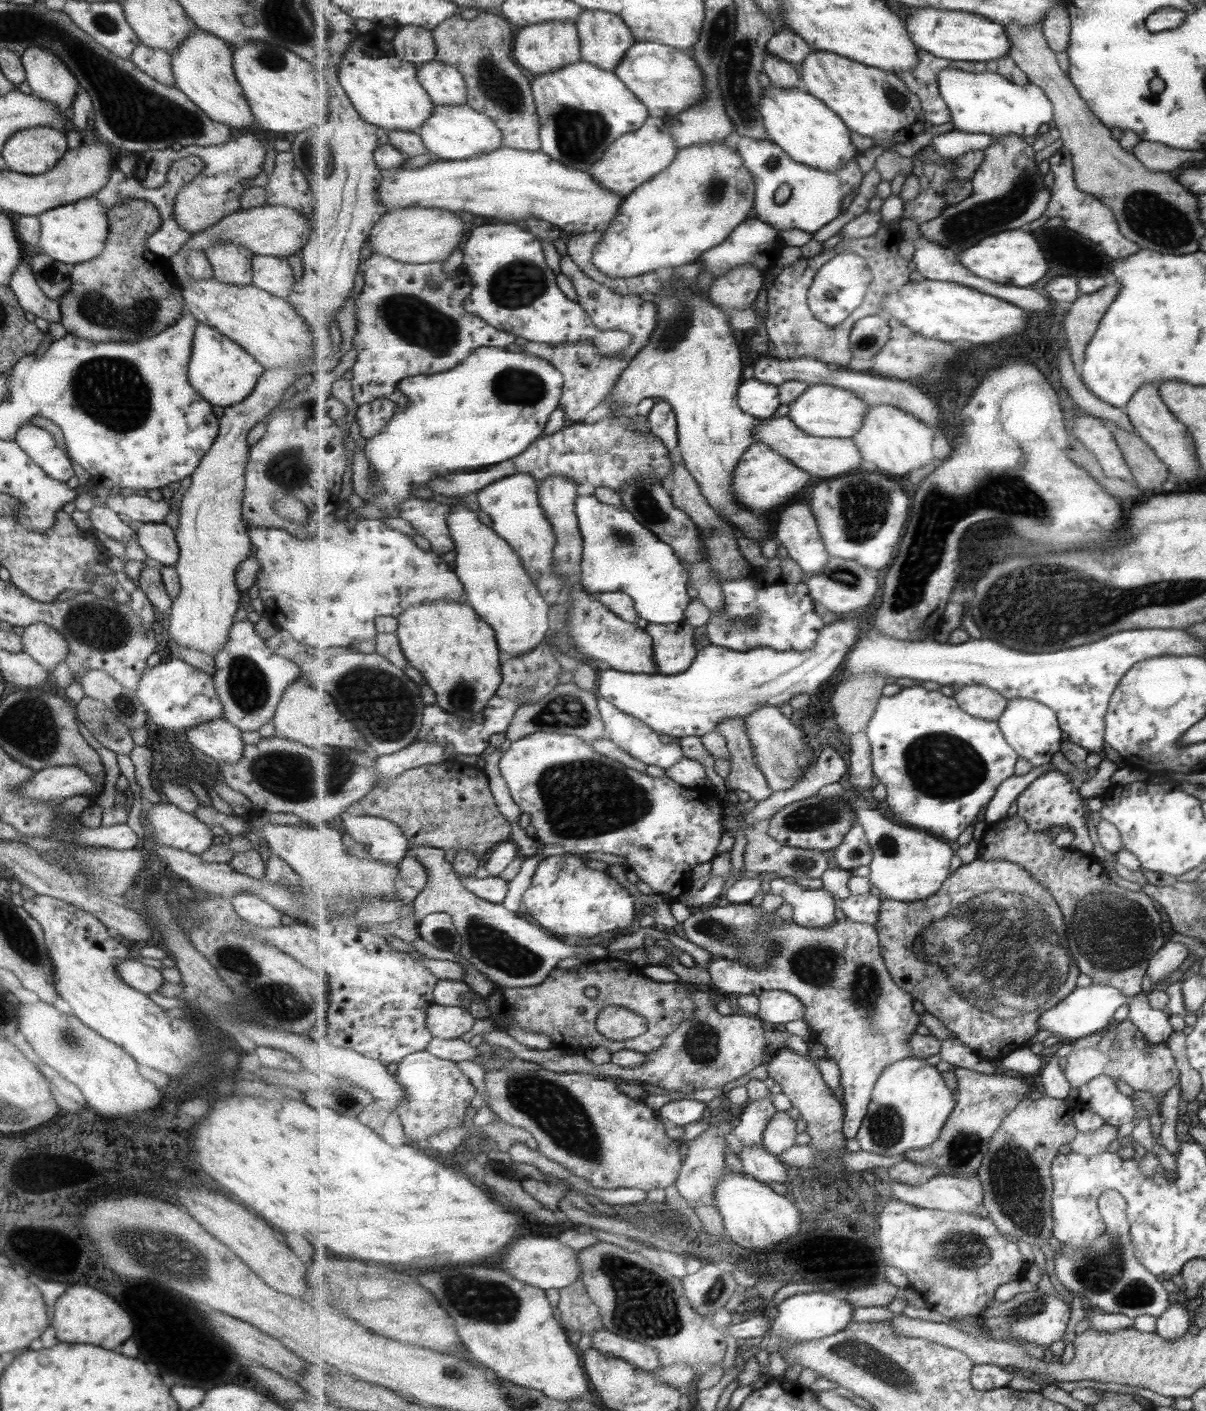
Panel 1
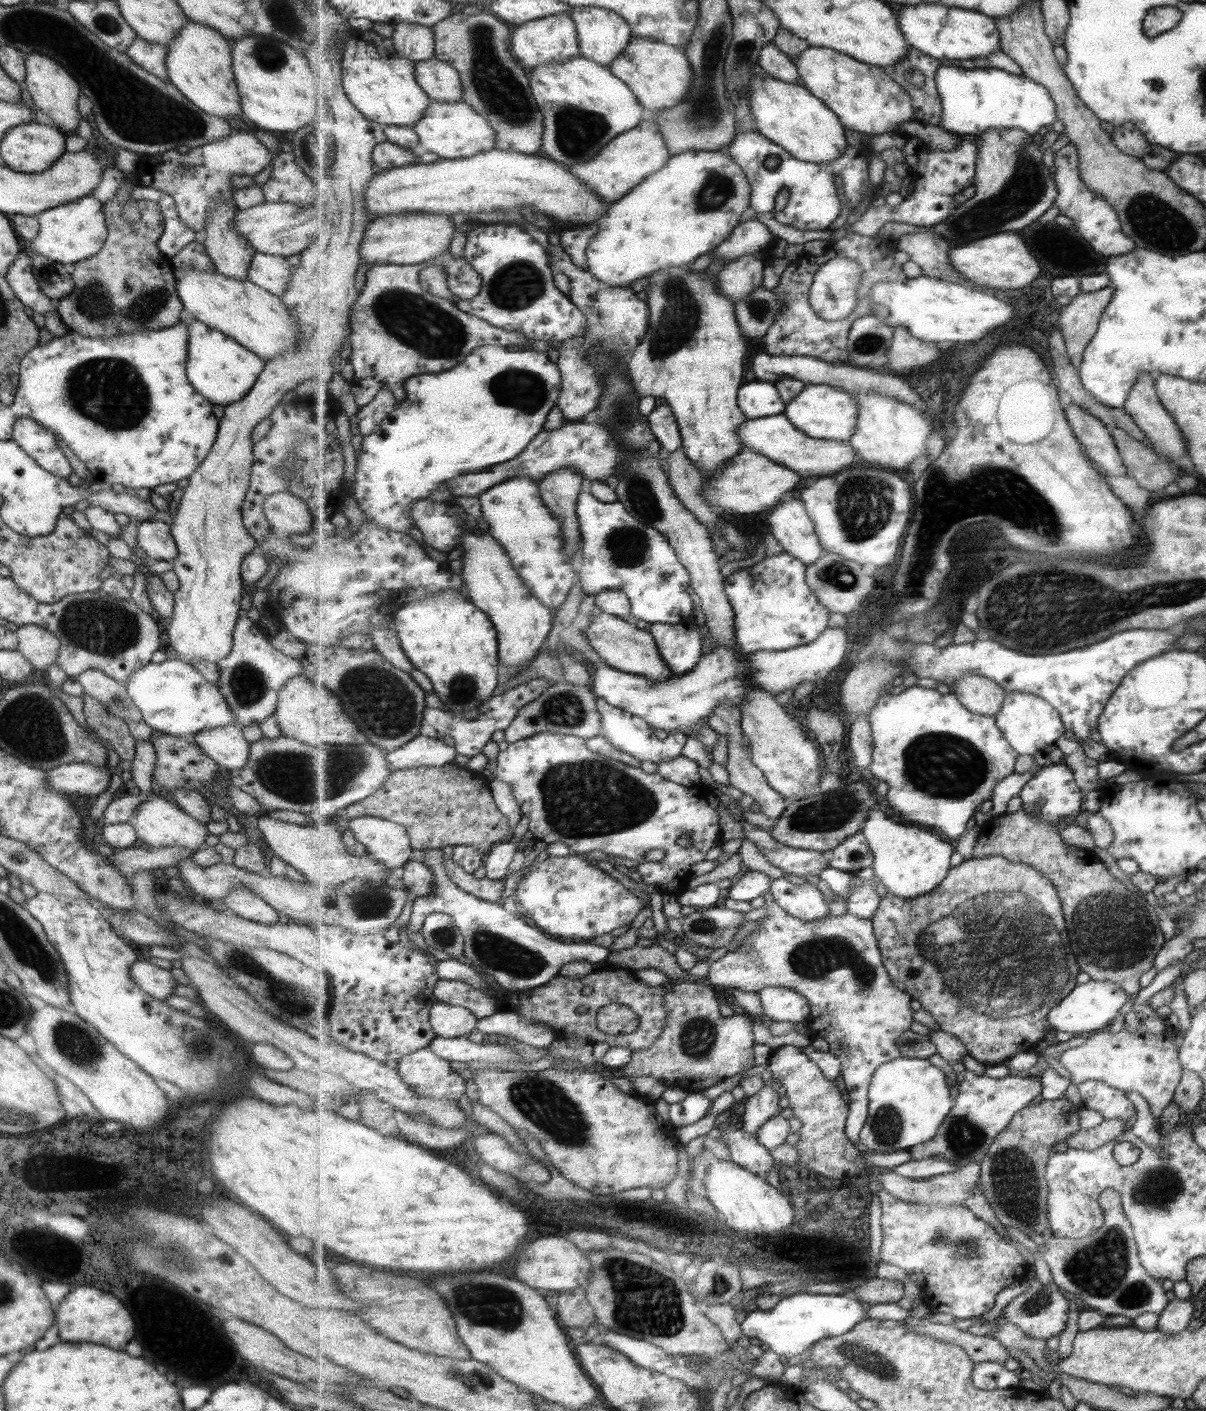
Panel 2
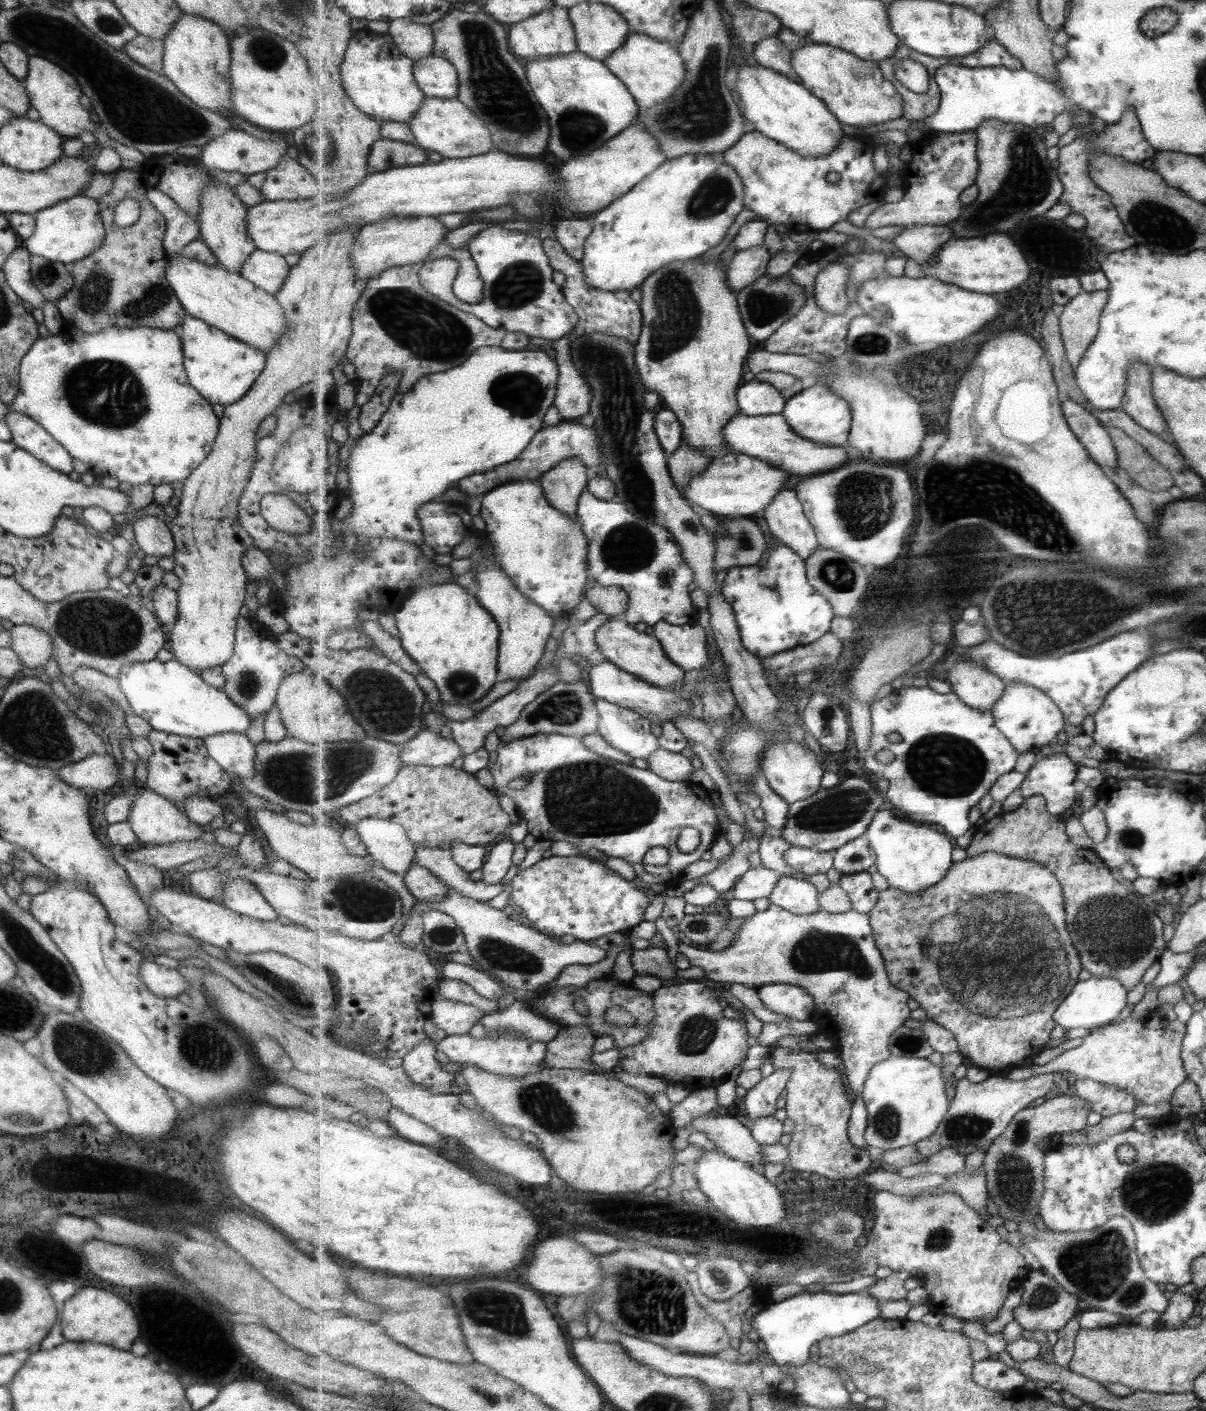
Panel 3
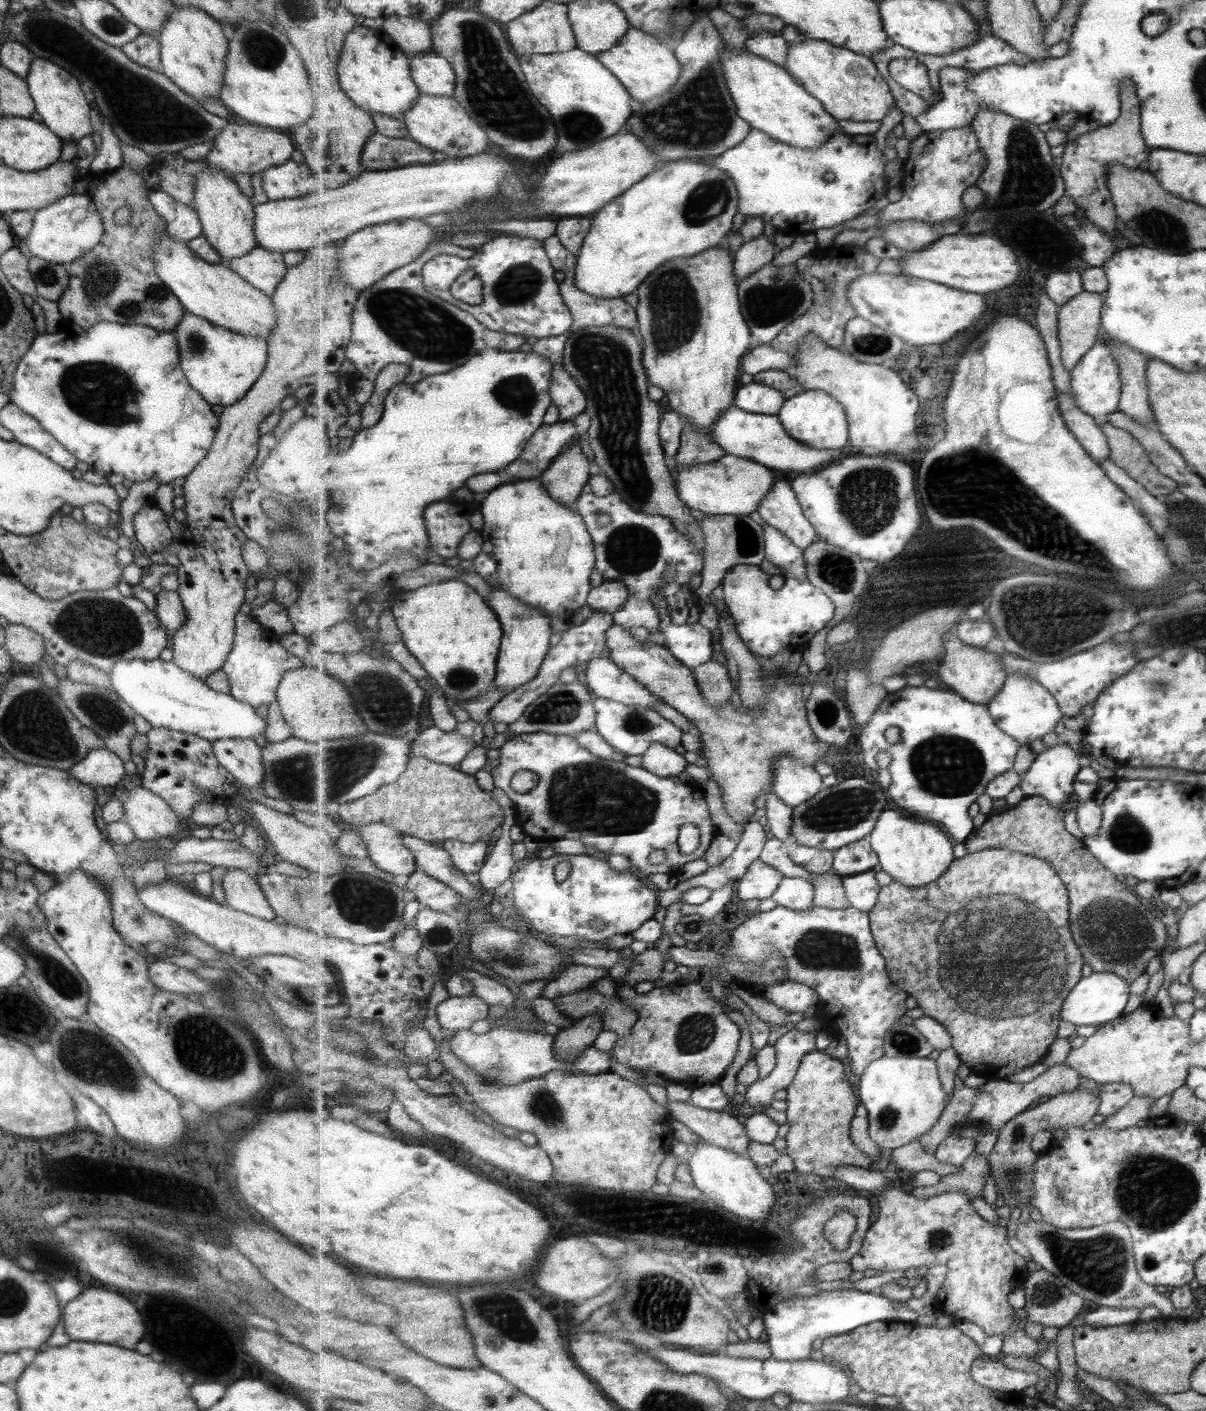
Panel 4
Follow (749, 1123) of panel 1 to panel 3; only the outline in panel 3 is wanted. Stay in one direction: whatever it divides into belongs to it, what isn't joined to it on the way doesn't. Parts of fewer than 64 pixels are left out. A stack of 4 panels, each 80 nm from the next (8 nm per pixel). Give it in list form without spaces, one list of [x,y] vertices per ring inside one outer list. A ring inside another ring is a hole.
[[[790,1068],[776,1069],[771,1075],[765,1077],[753,1090],[745,1096],[744,1106],[746,1116],[753,1125],[758,1118],[773,1116],[777,1112],[777,1102],[781,1092],[788,1085]]]

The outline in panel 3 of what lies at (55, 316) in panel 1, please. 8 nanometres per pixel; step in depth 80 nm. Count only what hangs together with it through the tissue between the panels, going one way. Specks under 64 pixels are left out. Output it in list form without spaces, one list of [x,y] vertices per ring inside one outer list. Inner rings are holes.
[[[21,245],[7,257],[1,266],[1,272],[6,284],[22,302],[27,302],[33,309],[42,309],[43,303],[46,301],[33,285],[29,258],[29,252]]]

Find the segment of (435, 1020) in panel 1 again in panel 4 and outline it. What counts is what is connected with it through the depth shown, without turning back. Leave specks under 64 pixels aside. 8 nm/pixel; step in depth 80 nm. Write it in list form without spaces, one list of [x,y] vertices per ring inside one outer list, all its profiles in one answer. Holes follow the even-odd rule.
[[[476,994],[473,997],[449,997],[436,1006],[436,1016],[444,1030],[469,1030],[478,1020],[485,1020],[489,1016],[489,1004]]]

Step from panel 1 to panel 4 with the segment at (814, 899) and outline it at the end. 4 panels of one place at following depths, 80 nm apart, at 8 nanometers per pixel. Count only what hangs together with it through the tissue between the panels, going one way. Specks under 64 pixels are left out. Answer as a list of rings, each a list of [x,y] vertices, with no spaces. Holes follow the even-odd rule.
[[[785,877],[772,896],[777,905],[791,910],[809,910],[814,906],[816,886],[803,878]]]

